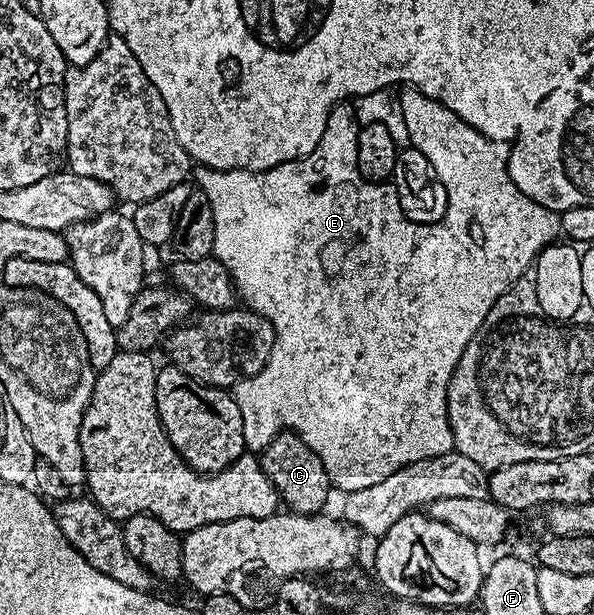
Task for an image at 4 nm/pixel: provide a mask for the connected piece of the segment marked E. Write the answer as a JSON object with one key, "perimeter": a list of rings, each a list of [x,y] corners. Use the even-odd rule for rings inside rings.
{"perimeter":[[[406,88],[406,89],[403,89],[403,90],[406,90],[406,91],[404,91],[404,92],[403,92],[403,93],[402,93],[402,92],[401,92],[401,94],[400,94],[400,99],[401,99],[401,102],[402,102],[402,108],[403,108],[403,112],[404,112],[404,121],[405,121],[405,123],[406,123],[406,125],[407,125],[407,128],[408,128],[408,136],[409,136],[409,137],[410,137],[410,145],[411,145],[411,146],[415,146],[415,147],[416,147],[416,148],[417,148],[417,150],[425,150],[425,151],[427,151],[427,152],[435,152],[435,151],[434,151],[434,150],[450,150],[450,178],[446,178],[446,179],[444,179],[444,180],[443,180],[443,182],[442,182],[442,186],[443,186],[443,188],[444,188],[444,189],[446,189],[446,191],[444,191],[444,197],[445,197],[445,199],[446,199],[446,214],[445,214],[445,215],[444,215],[444,216],[443,216],[443,217],[442,217],[442,219],[441,219],[441,220],[439,220],[439,222],[431,222],[431,223],[429,223],[429,222],[413,222],[413,221],[412,221],[412,220],[408,220],[408,219],[407,219],[407,218],[406,218],[406,217],[405,217],[405,216],[404,216],[404,212],[403,212],[403,211],[402,211],[402,209],[401,209],[401,208],[400,208],[400,200],[399,200],[399,199],[398,199],[398,193],[397,193],[397,192],[396,192],[396,188],[395,188],[395,187],[394,187],[394,185],[393,185],[393,184],[387,184],[387,183],[386,183],[386,182],[366,182],[366,181],[365,181],[365,180],[363,180],[363,178],[362,178],[362,177],[361,177],[361,176],[360,176],[360,172],[359,172],[359,171],[358,171],[358,153],[357,153],[357,152],[356,152],[356,144],[357,144],[357,143],[358,143],[358,131],[359,131],[359,129],[360,129],[360,125],[359,125],[359,122],[358,122],[358,121],[357,121],[357,119],[356,119],[356,118],[355,118],[355,116],[354,116],[354,108],[353,108],[353,105],[351,105],[351,103],[350,103],[350,102],[349,102],[349,101],[346,101],[346,100],[343,100],[343,101],[341,101],[341,102],[338,102],[338,103],[336,103],[336,104],[335,104],[335,105],[334,105],[334,107],[333,107],[333,108],[332,108],[332,112],[331,112],[331,113],[330,113],[330,115],[329,115],[329,116],[328,116],[328,124],[327,124],[327,125],[326,125],[326,127],[325,127],[325,128],[324,128],[324,136],[320,136],[320,144],[316,144],[316,148],[315,148],[315,149],[314,149],[314,151],[313,151],[313,152],[311,152],[311,153],[310,153],[310,154],[309,154],[309,155],[308,155],[308,156],[304,156],[304,157],[303,157],[303,158],[297,158],[297,159],[296,159],[296,161],[294,161],[294,162],[285,162],[285,163],[284,163],[284,164],[280,164],[280,165],[279,165],[279,166],[278,166],[278,167],[277,167],[277,168],[276,168],[276,169],[275,169],[275,170],[259,170],[259,171],[257,171],[257,172],[255,172],[255,171],[252,171],[252,170],[213,170],[213,169],[212,169],[212,168],[211,168],[211,167],[210,167],[210,166],[198,166],[198,167],[197,167],[197,169],[195,169],[195,170],[194,170],[194,171],[193,171],[193,174],[192,174],[192,178],[193,178],[193,181],[194,181],[194,182],[195,182],[195,183],[197,183],[197,185],[198,185],[198,186],[199,186],[199,187],[200,187],[200,189],[202,189],[202,191],[203,191],[203,192],[204,192],[204,196],[208,196],[208,204],[212,204],[212,216],[213,216],[213,217],[214,217],[214,219],[215,219],[215,220],[216,220],[216,236],[215,236],[215,237],[214,237],[214,252],[213,252],[213,257],[216,257],[216,258],[218,258],[218,259],[219,259],[219,260],[220,260],[220,264],[224,264],[224,268],[228,268],[228,272],[229,272],[229,273],[230,273],[230,275],[231,275],[231,276],[232,276],[232,280],[233,280],[233,281],[234,281],[234,289],[235,289],[235,291],[236,291],[236,294],[237,294],[237,297],[238,297],[238,298],[239,298],[239,299],[241,299],[241,301],[242,301],[242,298],[243,298],[243,300],[244,300],[244,301],[246,301],[246,302],[243,302],[243,303],[245,303],[245,305],[246,305],[246,306],[247,306],[247,307],[249,307],[249,309],[251,309],[251,310],[254,310],[254,311],[255,311],[255,312],[257,312],[257,314],[259,314],[259,315],[260,315],[260,316],[264,316],[264,317],[265,317],[265,318],[267,318],[267,320],[268,320],[268,321],[269,321],[269,322],[270,322],[270,323],[271,323],[271,324],[272,324],[272,328],[273,328],[273,329],[274,329],[274,331],[275,331],[275,332],[276,332],[276,340],[275,340],[275,341],[274,341],[274,347],[273,347],[273,348],[272,348],[272,356],[271,356],[271,357],[270,357],[270,359],[269,359],[269,360],[268,360],[268,364],[264,364],[264,368],[263,368],[263,369],[262,369],[262,370],[261,370],[261,371],[260,371],[260,372],[256,372],[256,376],[252,376],[252,377],[251,377],[251,378],[245,378],[245,379],[244,379],[244,380],[240,380],[240,381],[239,381],[239,382],[238,382],[238,383],[236,383],[236,384],[235,384],[235,386],[233,386],[233,387],[232,387],[232,393],[233,393],[233,395],[234,395],[234,399],[235,399],[235,400],[236,400],[236,408],[240,408],[240,420],[244,420],[244,440],[245,440],[245,441],[246,441],[246,449],[247,449],[247,451],[250,451],[250,452],[260,452],[260,451],[262,451],[262,450],[263,450],[263,448],[265,448],[265,447],[266,447],[266,445],[267,445],[267,444],[269,444],[269,442],[271,442],[271,441],[272,441],[272,440],[273,440],[273,439],[274,439],[274,437],[275,437],[275,436],[276,436],[276,435],[277,435],[277,434],[280,434],[280,433],[283,433],[283,432],[289,432],[289,433],[291,433],[291,434],[299,434],[299,436],[301,436],[301,437],[302,437],[302,439],[303,439],[303,440],[304,440],[304,444],[308,444],[308,448],[312,448],[312,452],[316,452],[316,456],[320,456],[320,461],[321,461],[321,462],[322,462],[322,463],[323,463],[323,464],[324,464],[324,468],[325,468],[325,469],[326,469],[326,471],[327,471],[327,472],[328,472],[328,480],[329,480],[329,481],[330,481],[330,484],[331,484],[331,487],[333,487],[333,489],[334,489],[334,490],[335,490],[335,491],[338,491],[338,490],[342,490],[342,491],[341,491],[341,492],[345,492],[345,493],[346,493],[346,494],[351,494],[351,493],[352,493],[352,492],[356,492],[356,491],[357,491],[357,490],[359,490],[359,489],[360,489],[360,488],[372,488],[372,484],[380,484],[380,480],[388,480],[388,476],[392,476],[392,472],[400,472],[400,471],[401,471],[401,470],[402,470],[402,469],[403,469],[403,468],[404,468],[404,467],[405,467],[405,466],[407,466],[407,465],[408,465],[408,464],[416,464],[416,463],[417,463],[417,462],[419,462],[419,461],[420,461],[420,460],[424,460],[424,459],[425,459],[425,458],[435,458],[435,457],[436,457],[436,456],[444,456],[444,455],[445,455],[445,454],[449,454],[449,453],[451,453],[451,451],[453,451],[453,450],[454,450],[454,437],[453,437],[453,436],[452,436],[452,428],[451,428],[451,427],[450,427],[450,421],[449,421],[449,420],[448,420],[448,416],[447,416],[447,415],[446,415],[446,401],[447,401],[447,400],[448,400],[448,384],[449,384],[449,383],[450,383],[450,381],[451,381],[451,380],[452,380],[452,372],[453,372],[453,371],[454,371],[454,369],[455,369],[455,368],[456,368],[456,364],[457,364],[457,363],[458,363],[458,361],[459,361],[459,360],[460,360],[460,356],[461,356],[461,355],[462,355],[462,353],[463,353],[463,352],[464,352],[464,348],[465,348],[465,347],[466,347],[466,345],[467,345],[467,344],[468,344],[468,340],[472,340],[472,336],[473,336],[473,335],[474,335],[474,333],[475,333],[475,332],[477,332],[477,330],[479,330],[479,328],[481,328],[481,326],[482,326],[482,325],[483,325],[483,324],[484,324],[484,320],[485,320],[485,319],[486,319],[486,317],[487,317],[487,316],[488,316],[488,312],[489,312],[489,311],[490,311],[490,309],[491,309],[491,308],[492,308],[492,307],[494,307],[494,305],[495,305],[495,304],[496,304],[496,300],[500,300],[500,296],[501,296],[501,295],[502,295],[502,294],[504,294],[504,293],[506,293],[506,291],[507,291],[507,290],[509,290],[509,289],[510,289],[510,287],[511,287],[511,286],[514,286],[514,285],[515,285],[515,284],[517,284],[517,282],[518,282],[518,281],[519,281],[519,280],[520,280],[520,276],[521,276],[521,275],[522,275],[522,273],[523,273],[523,272],[524,272],[524,271],[526,271],[526,270],[527,270],[527,268],[529,268],[529,267],[530,267],[530,266],[533,266],[533,264],[534,264],[534,259],[535,259],[535,258],[537,258],[537,257],[538,257],[538,254],[539,254],[539,252],[540,252],[540,251],[541,251],[541,250],[542,250],[542,249],[543,249],[543,248],[544,248],[544,247],[545,247],[545,246],[546,246],[546,245],[548,245],[548,244],[550,244],[550,243],[553,243],[553,242],[554,242],[554,241],[555,241],[555,239],[557,239],[557,238],[554,238],[554,237],[556,237],[556,236],[557,236],[557,237],[559,237],[559,234],[560,234],[560,218],[559,218],[559,215],[558,215],[558,214],[557,214],[557,213],[555,213],[555,211],[552,211],[552,210],[549,210],[549,209],[548,209],[548,208],[544,208],[544,207],[543,207],[543,206],[541,206],[541,205],[540,205],[540,204],[536,204],[536,200],[532,200],[532,199],[531,199],[531,198],[529,198],[529,197],[528,197],[528,196],[524,196],[524,192],[520,192],[520,188],[516,188],[516,184],[515,184],[515,183],[514,183],[514,181],[513,181],[513,180],[512,180],[512,176],[511,176],[511,175],[510,175],[510,146],[509,146],[509,145],[507,145],[507,143],[505,143],[505,142],[497,142],[497,141],[496,141],[496,140],[492,140],[492,139],[491,139],[491,138],[485,138],[485,137],[484,137],[484,135],[483,135],[483,134],[481,134],[481,133],[480,133],[480,132],[476,132],[476,128],[472,128],[472,127],[471,127],[471,126],[469,126],[469,124],[467,124],[467,122],[465,122],[465,121],[464,121],[464,120],[460,120],[460,116],[456,116],[456,115],[455,115],[455,114],[453,114],[453,113],[452,113],[452,111],[451,111],[451,110],[449,110],[449,109],[448,109],[448,108],[444,108],[444,104],[440,104],[440,103],[439,103],[439,102],[437,102],[437,101],[436,101],[436,100],[432,100],[432,99],[431,99],[431,98],[429,98],[429,97],[428,97],[428,96],[424,96],[424,92],[420,92],[420,91],[419,91],[419,90],[415,90],[415,89],[413,89],[413,88]],[[266,282],[271,282],[271,286],[270,286],[270,294],[271,294],[271,296],[272,296],[272,297],[274,297],[274,298],[270,298],[270,299],[268,299],[268,300],[267,300],[267,302],[266,302],[266,294],[265,294],[265,292],[264,292],[264,291],[262,291],[262,289],[264,289],[264,288],[265,288],[265,286],[266,286]]]}

